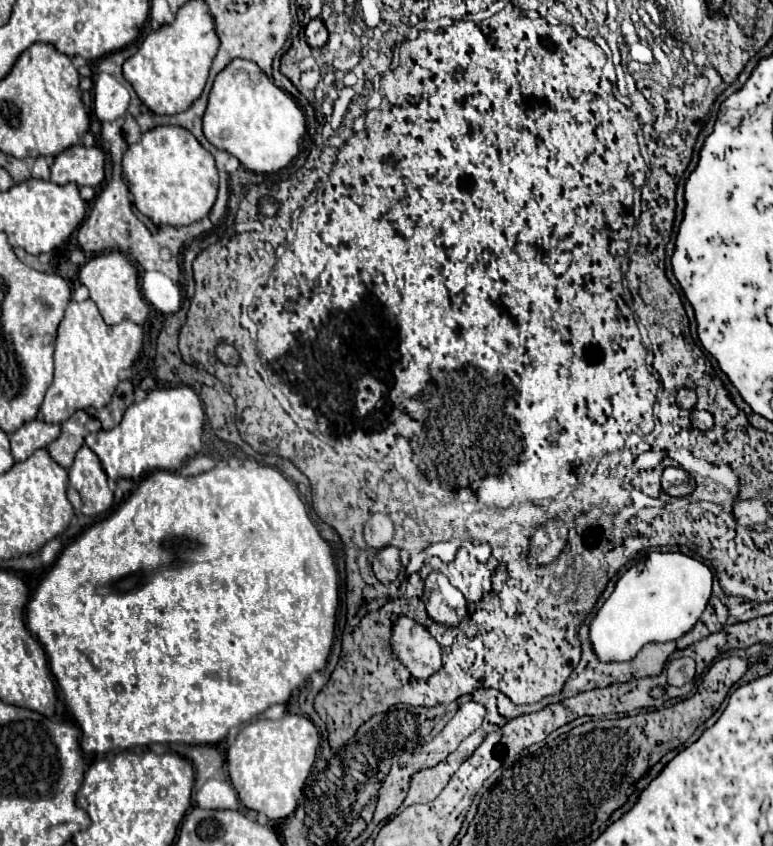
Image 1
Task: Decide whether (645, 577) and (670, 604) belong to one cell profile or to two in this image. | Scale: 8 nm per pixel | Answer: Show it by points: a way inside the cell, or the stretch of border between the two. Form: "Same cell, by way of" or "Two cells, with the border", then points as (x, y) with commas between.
Same cell, by way of (660, 589)

